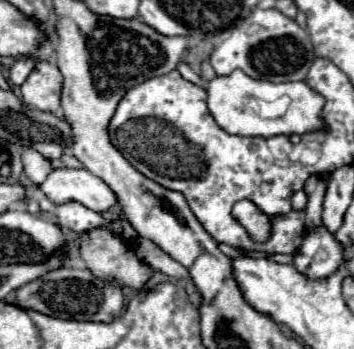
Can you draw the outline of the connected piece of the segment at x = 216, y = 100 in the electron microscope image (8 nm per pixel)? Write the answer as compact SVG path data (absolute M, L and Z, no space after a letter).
M242 71L230 77L214 77L208 83L208 109L216 123L230 135L240 137L274 137L274 135L304 135L322 129L324 99L312 91L305 81L272 83L250 79Z

